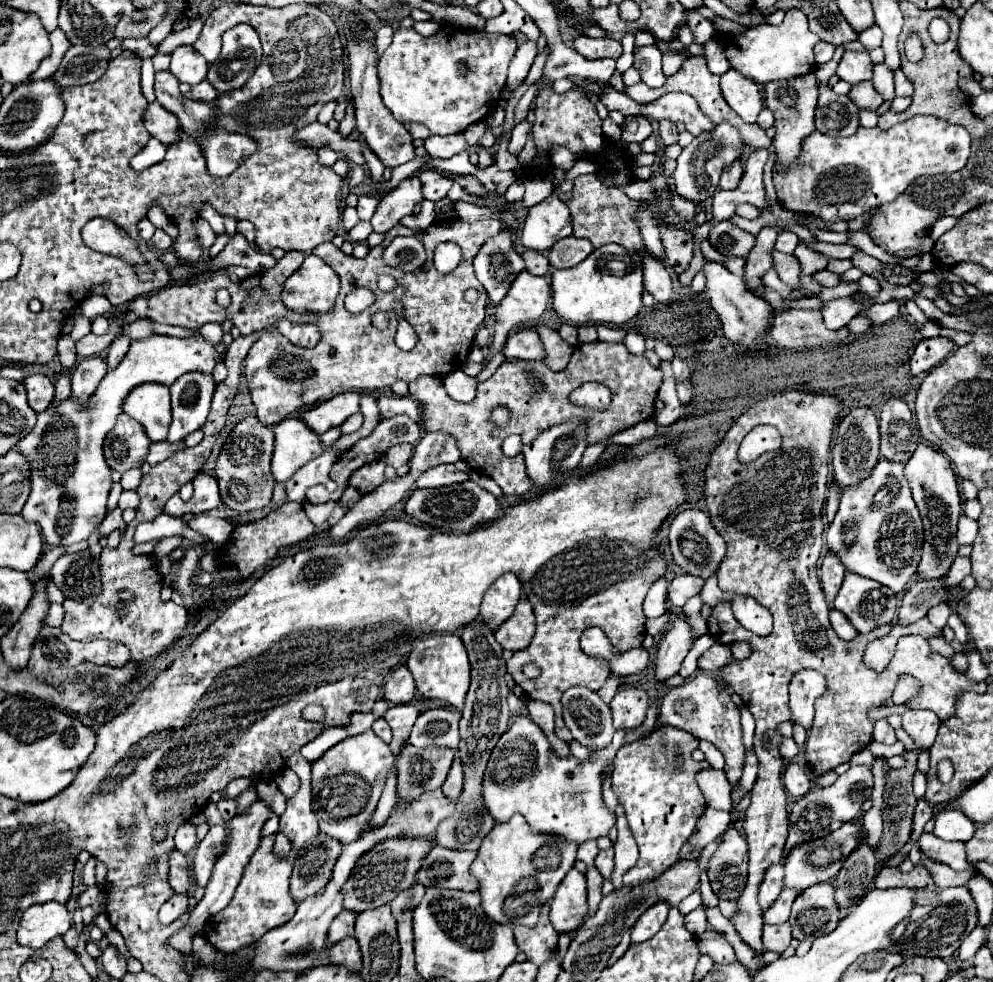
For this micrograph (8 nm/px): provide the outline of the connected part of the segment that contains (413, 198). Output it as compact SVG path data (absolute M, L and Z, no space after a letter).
M406 178L398 188L394 188L392 192L388 192L374 216L372 216L372 228L374 232L388 232L392 226L398 224L398 220L406 214L412 214L416 204L422 204L424 196L422 196L422 182L418 178Z

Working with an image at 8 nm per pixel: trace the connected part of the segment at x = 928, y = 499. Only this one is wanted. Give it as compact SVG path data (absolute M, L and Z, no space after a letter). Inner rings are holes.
M922 442L914 450L910 460L906 462L906 480L912 488L914 502L924 522L924 550L922 550L922 560L918 566L918 576L920 578L940 578L948 574L950 564L954 562L958 546L960 546L956 542L956 524L958 524L958 516L962 514L962 500L958 492L956 474L946 454Z

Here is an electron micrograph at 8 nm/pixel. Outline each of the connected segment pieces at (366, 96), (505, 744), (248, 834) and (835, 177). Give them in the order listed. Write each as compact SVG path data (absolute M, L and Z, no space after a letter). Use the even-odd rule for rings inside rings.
M364 32L356 36L352 42L346 46L348 58L350 58L350 92L352 92L352 102L356 110L356 128L362 134L362 138L368 142L368 146L376 152L376 156L388 166L400 166L408 160L414 158L414 146L412 146L412 136L410 132L396 122L392 112L384 106L380 100L380 78L376 72L378 64L378 54L376 54L376 44L370 40Z
M528 716L516 718L514 724L500 736L484 772L482 798L488 814L496 820L496 824L502 824L508 822L514 812L520 812L532 832L556 834L576 844L606 836L616 818L604 806L600 774L604 766L614 760L616 750L624 744L626 736L634 730L636 728L616 730L612 744L594 752L594 758L588 762L580 762L574 756L560 760L552 754L542 730Z
M256 800L256 802L246 810L246 814L234 816L232 820L228 820L228 832L230 832L230 836L228 836L228 846L226 846L226 852L218 858L218 862L216 862L216 866L214 866L212 878L210 878L210 882L208 882L208 886L206 886L206 894L204 894L204 898L196 904L196 908L190 912L188 924L186 924L184 928L180 928L180 930L168 940L166 946L176 948L176 950L182 952L182 954L188 954L188 952L192 950L192 936L194 936L194 930L202 930L204 924L206 924L212 916L216 916L226 904L230 904L230 900L232 900L232 896L234 896L234 890L236 890L236 886L238 886L238 882L240 882L240 878L242 878L244 866L248 864L248 860L252 858L254 850L256 850L258 844L260 844L260 828L262 828L264 822L268 820L268 816L272 816L272 808L270 808L266 802Z
M914 116L890 130L860 126L858 132L848 138L812 132L802 142L800 160L786 172L774 176L774 188L786 210L812 214L826 222L850 220L866 212L866 208L896 200L918 176L964 168L968 154L968 130L936 116Z

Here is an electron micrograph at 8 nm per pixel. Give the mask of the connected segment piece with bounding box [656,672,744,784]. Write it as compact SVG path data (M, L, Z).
M696 672L692 678L688 678L682 686L672 688L664 698L660 706L660 714L656 718L656 728L662 726L674 726L684 732L690 732L698 740L708 740L720 748L720 752L726 758L726 778L734 784L742 776L744 766L744 744L742 744L742 726L740 726L740 710L732 702L730 694L726 694L726 688L718 684L716 678Z

